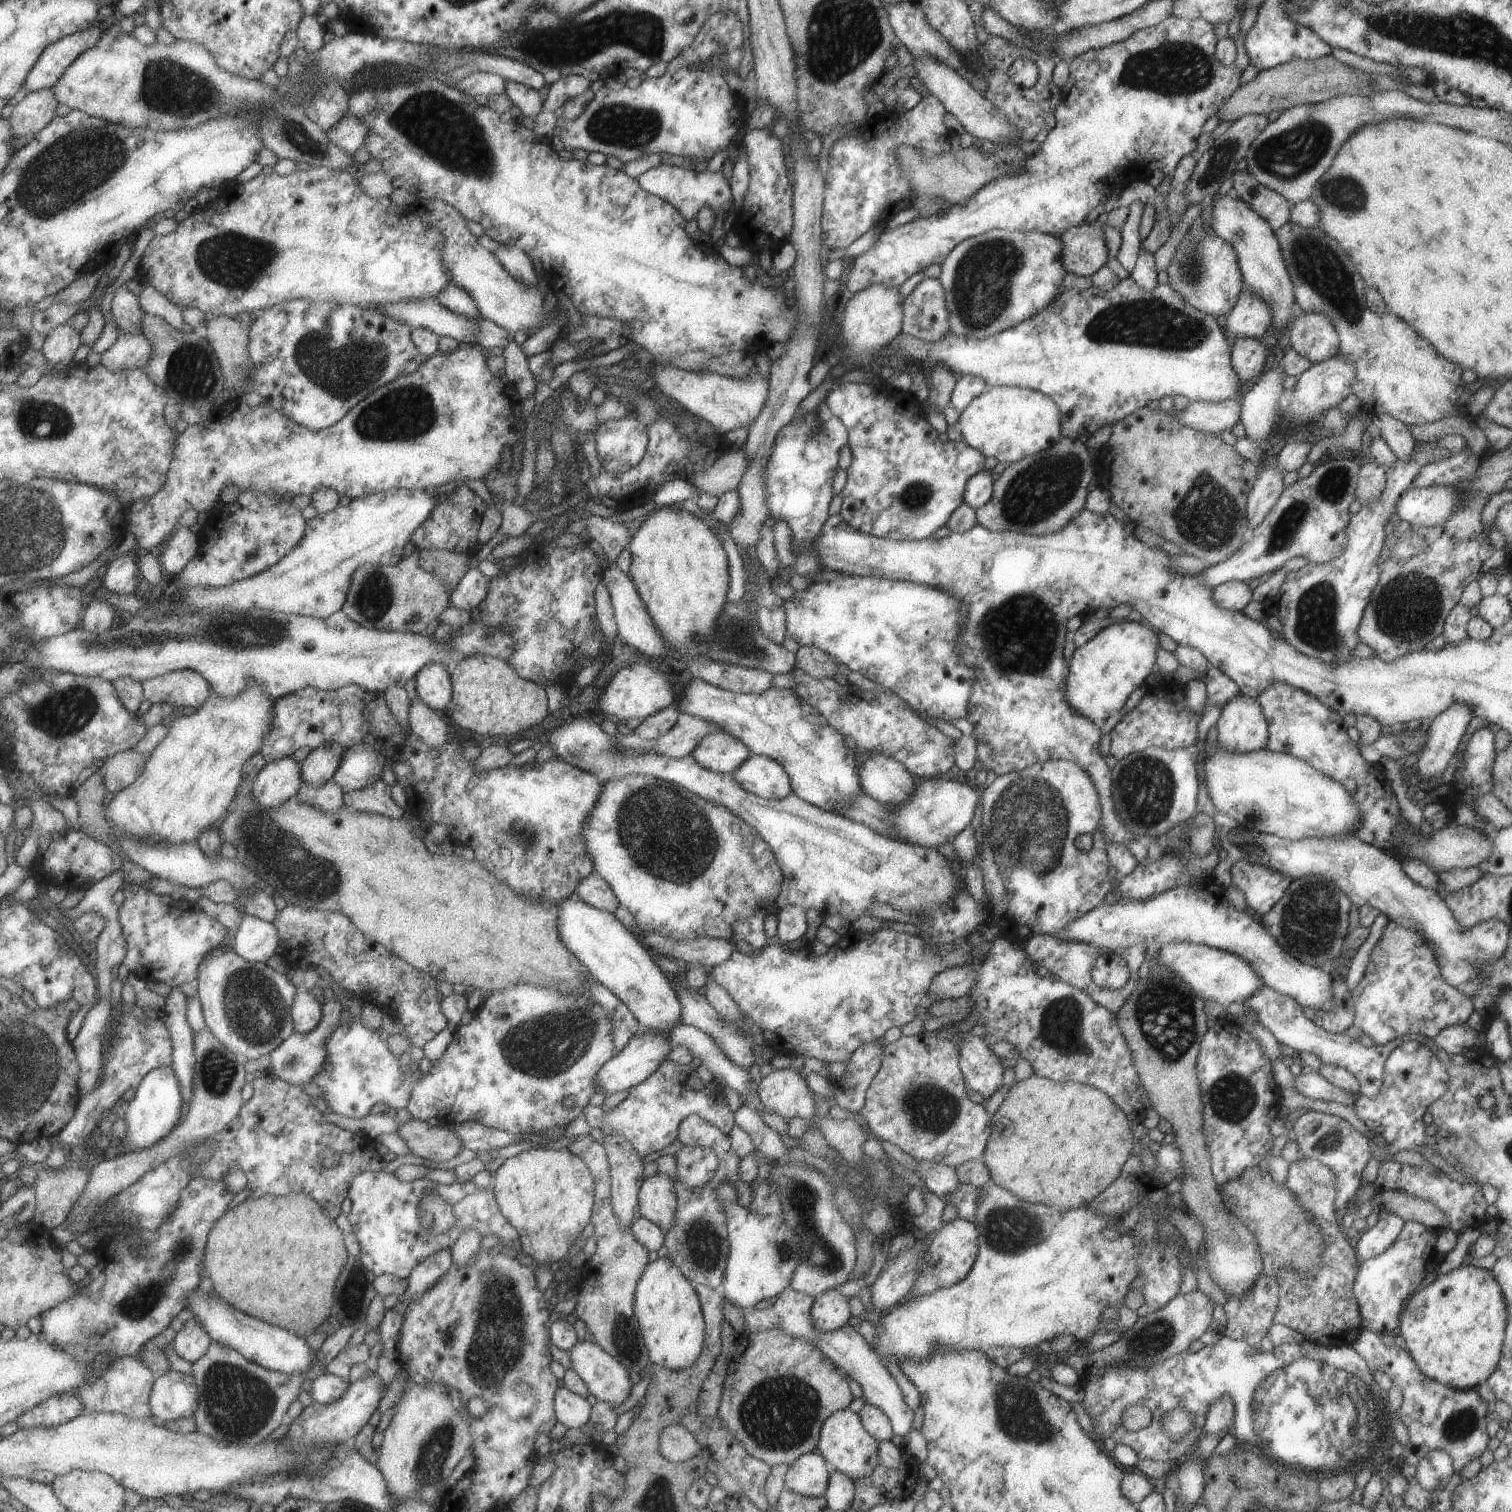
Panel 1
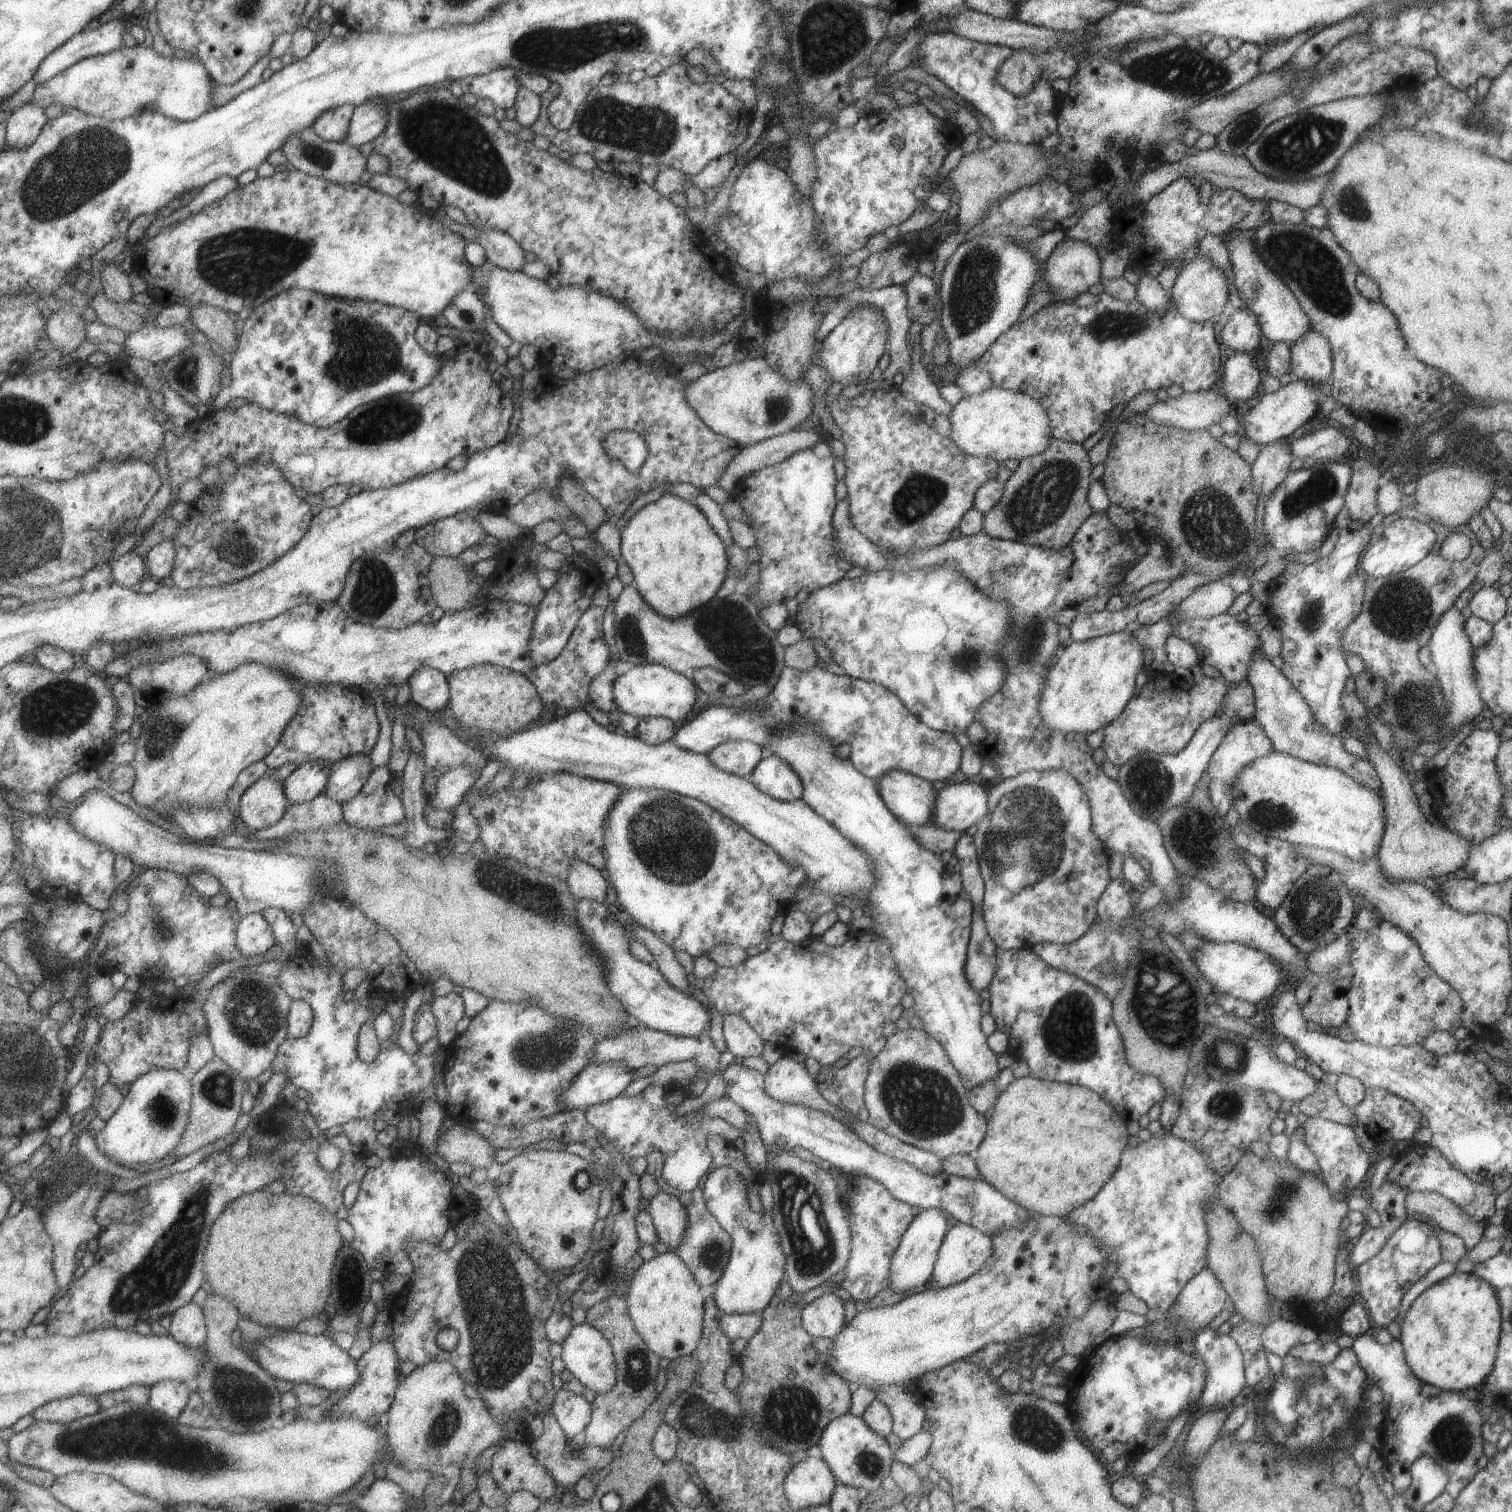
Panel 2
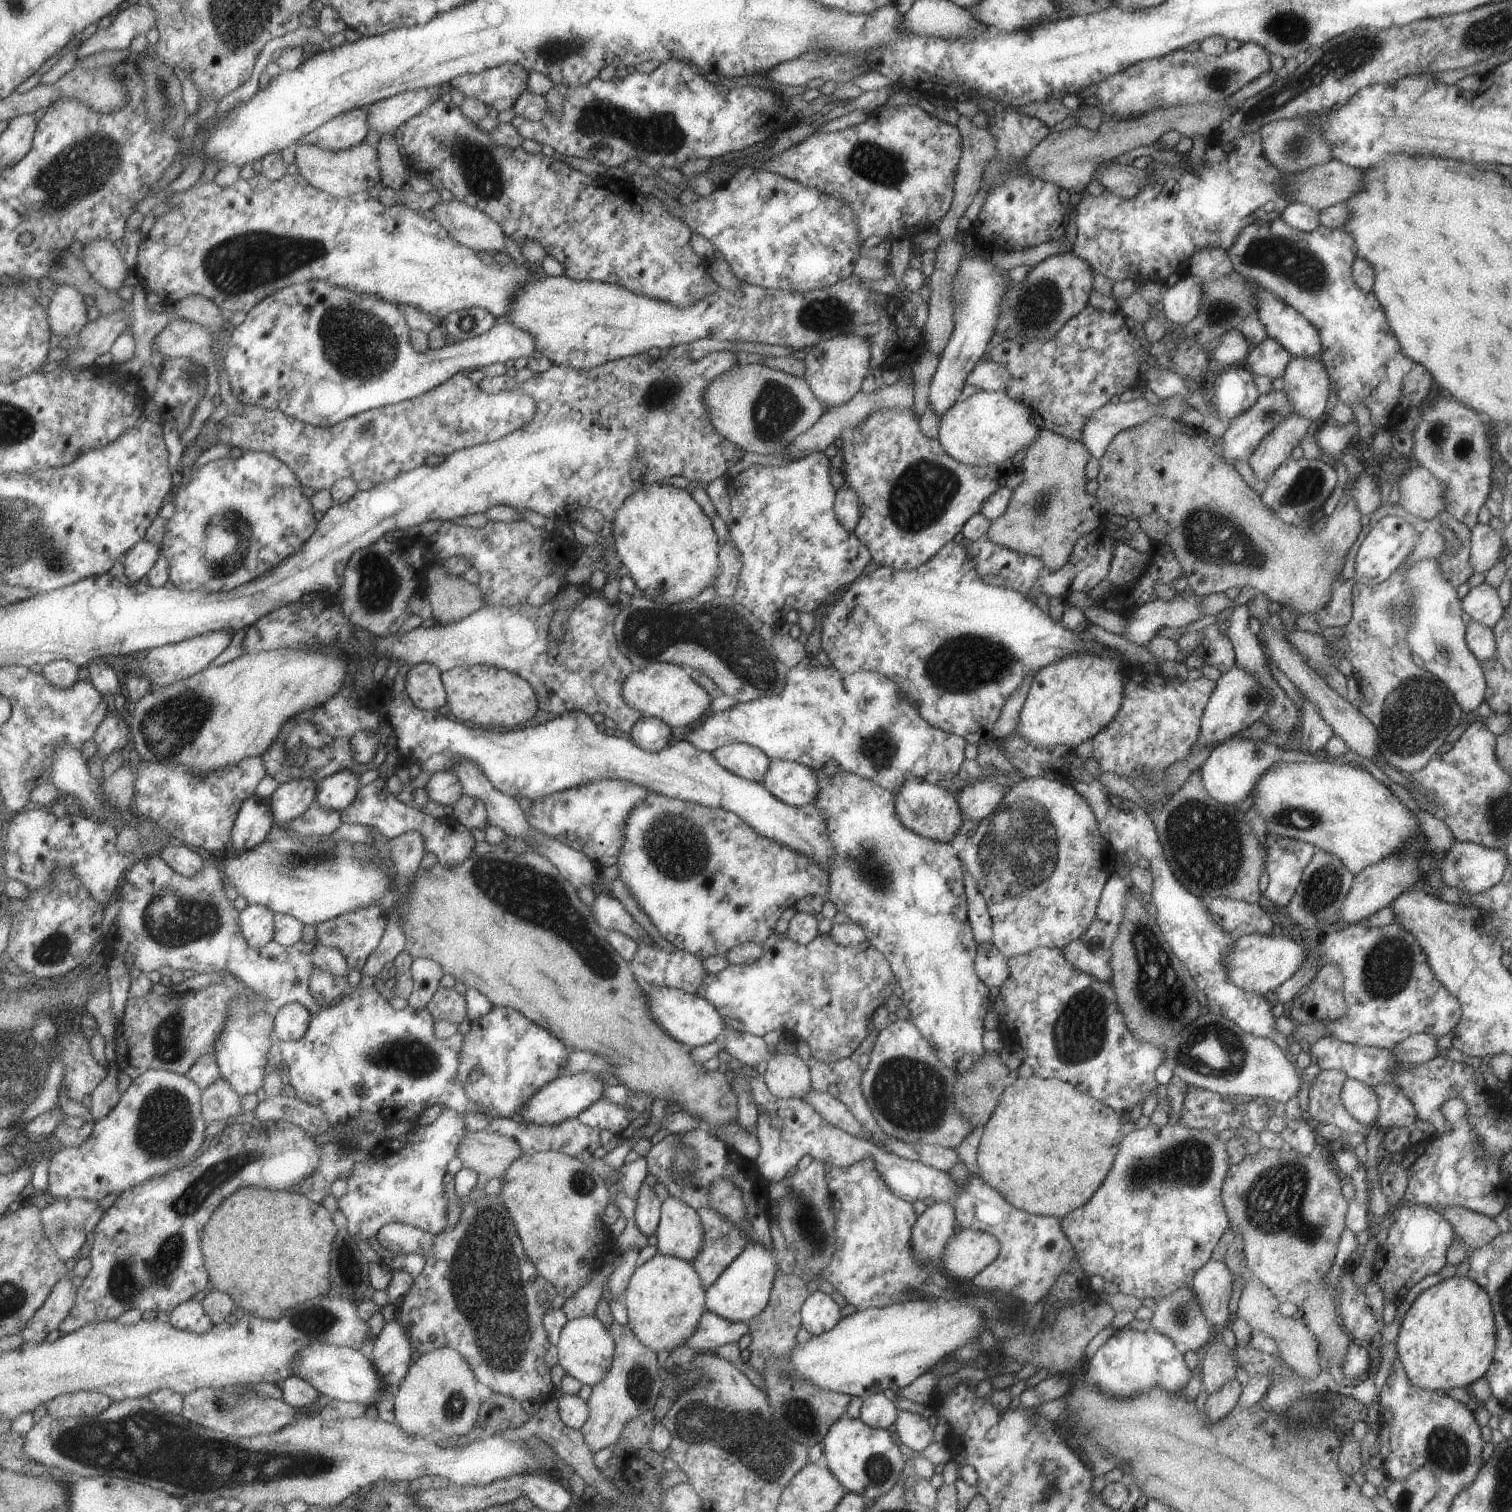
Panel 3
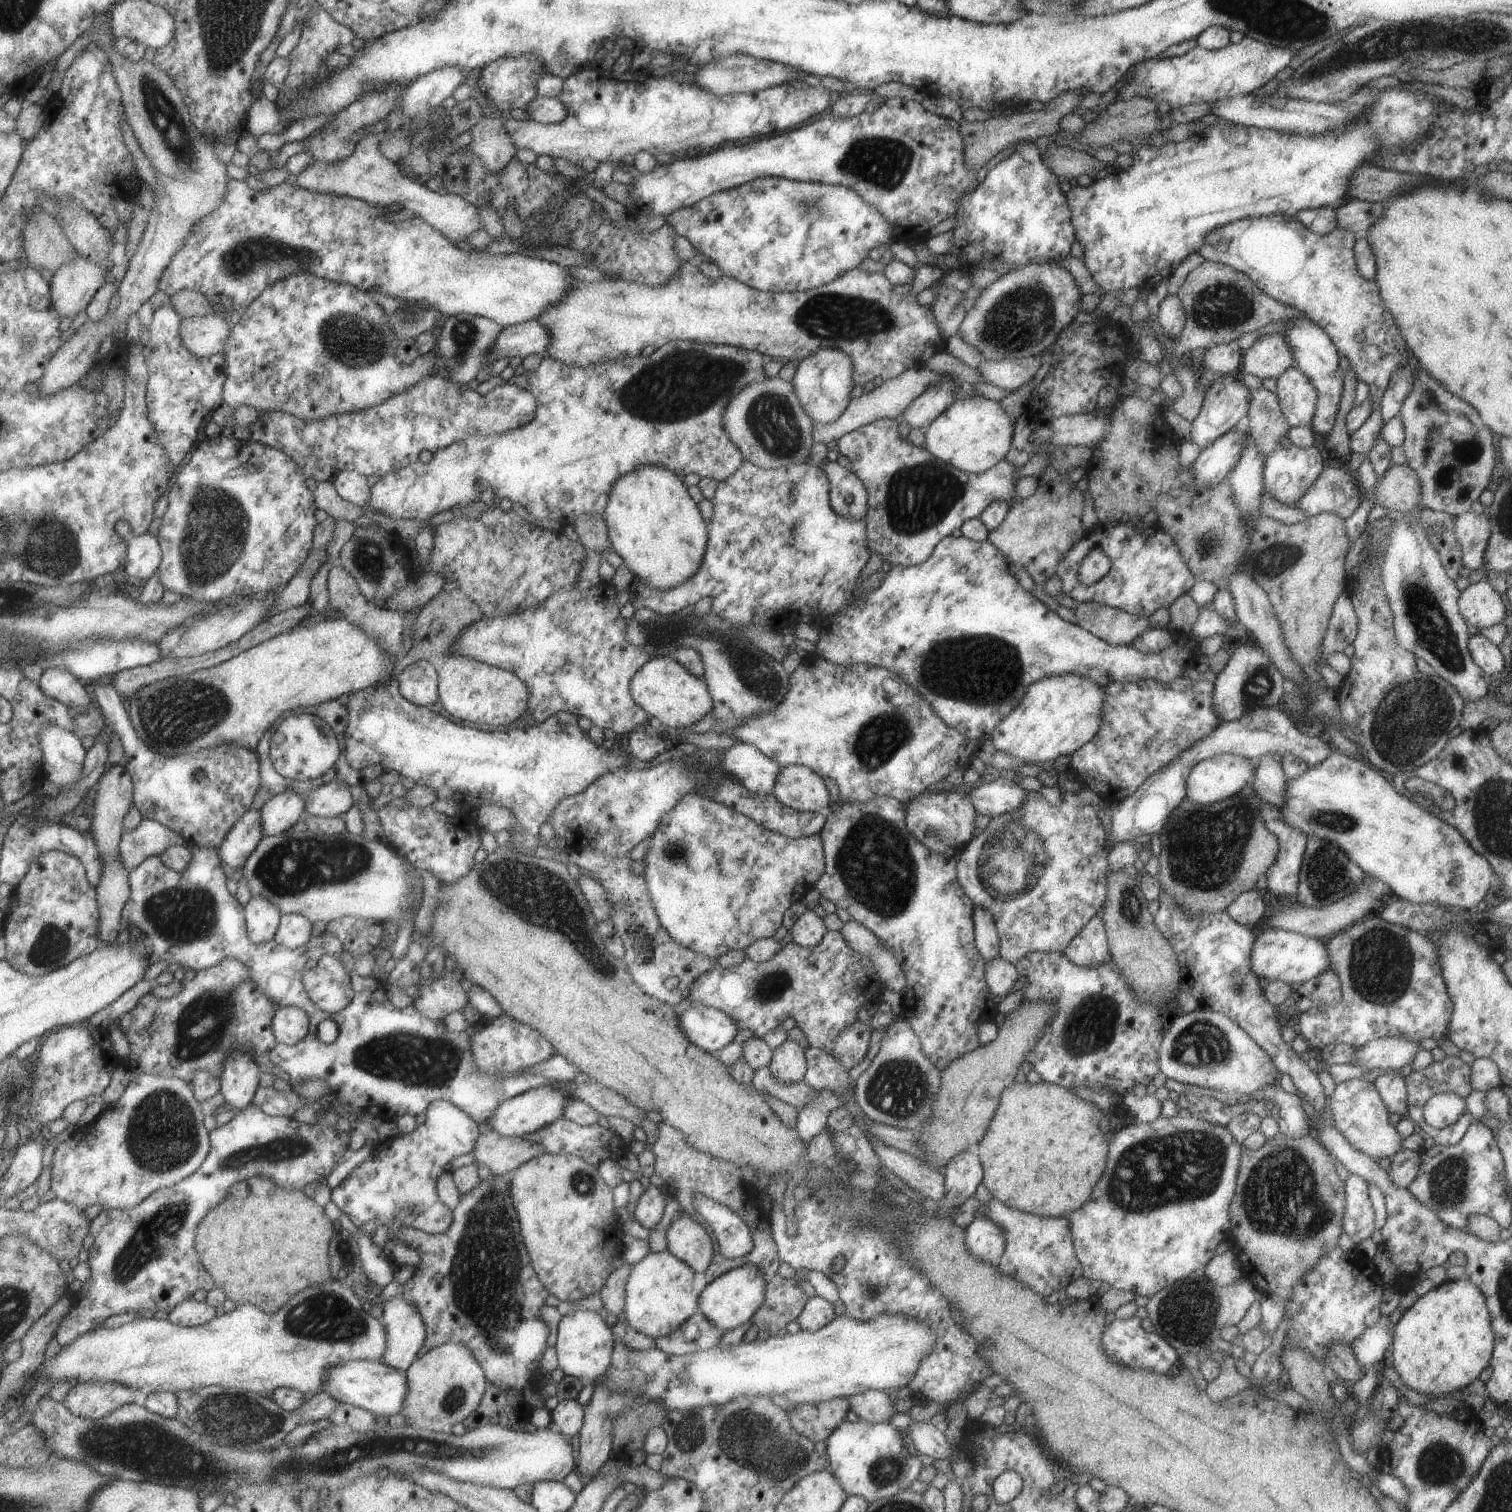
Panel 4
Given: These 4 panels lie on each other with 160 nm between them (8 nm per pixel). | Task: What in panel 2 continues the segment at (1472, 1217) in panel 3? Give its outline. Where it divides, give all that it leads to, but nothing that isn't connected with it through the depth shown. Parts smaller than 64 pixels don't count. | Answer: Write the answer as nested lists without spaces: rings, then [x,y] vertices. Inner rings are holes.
[[[1408,1192],[1404,1198],[1404,1207],[1408,1214],[1415,1212],[1436,1229],[1458,1236],[1467,1251],[1482,1240],[1487,1224],[1468,1217],[1453,1202],[1434,1192]]]

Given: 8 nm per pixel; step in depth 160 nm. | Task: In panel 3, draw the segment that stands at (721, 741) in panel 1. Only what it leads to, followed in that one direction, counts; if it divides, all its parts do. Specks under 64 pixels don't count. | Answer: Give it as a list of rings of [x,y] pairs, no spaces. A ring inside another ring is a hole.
[[[743,743],[724,745],[710,754],[725,771],[757,783],[762,783],[770,762],[759,748]]]

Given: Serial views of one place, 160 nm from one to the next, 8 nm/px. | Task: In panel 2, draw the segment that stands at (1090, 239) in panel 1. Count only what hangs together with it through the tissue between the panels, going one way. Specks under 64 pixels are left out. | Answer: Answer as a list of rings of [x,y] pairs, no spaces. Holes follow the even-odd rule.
[[[1069,237],[1061,239],[1043,264],[1042,282],[1048,284],[1047,292],[1055,292],[1054,300],[1051,302],[1073,298],[1075,295],[1087,291],[1089,286],[1095,282],[1100,282],[1099,265],[1101,257],[1096,248],[1088,242]]]

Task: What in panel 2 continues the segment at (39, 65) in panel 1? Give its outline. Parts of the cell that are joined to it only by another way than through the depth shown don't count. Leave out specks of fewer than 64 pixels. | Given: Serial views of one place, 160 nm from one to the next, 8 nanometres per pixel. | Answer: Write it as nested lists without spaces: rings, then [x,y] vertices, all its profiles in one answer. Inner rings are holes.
[[[112,19],[96,29],[81,31],[42,62],[34,80],[37,85],[46,83],[80,60],[121,48],[124,45],[123,34],[125,34],[124,19]]]

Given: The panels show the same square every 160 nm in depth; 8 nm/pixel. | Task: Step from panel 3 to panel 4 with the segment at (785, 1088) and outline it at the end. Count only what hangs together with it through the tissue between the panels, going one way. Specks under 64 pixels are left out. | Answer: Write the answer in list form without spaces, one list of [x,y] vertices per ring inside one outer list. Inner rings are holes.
[[[792,1041],[783,1042],[772,1050],[767,1068],[776,1081],[783,1083],[803,1081],[806,1071],[804,1048]]]

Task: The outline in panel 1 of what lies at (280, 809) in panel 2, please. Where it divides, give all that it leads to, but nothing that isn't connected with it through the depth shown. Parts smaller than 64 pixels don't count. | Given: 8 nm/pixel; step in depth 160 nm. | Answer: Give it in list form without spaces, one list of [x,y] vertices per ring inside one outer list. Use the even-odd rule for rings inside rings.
[[[294,756],[285,757],[281,760],[266,764],[261,772],[258,772],[254,780],[254,796],[255,798],[268,809],[274,809],[284,805],[292,797],[297,797],[301,787],[304,785],[302,777],[302,763]]]

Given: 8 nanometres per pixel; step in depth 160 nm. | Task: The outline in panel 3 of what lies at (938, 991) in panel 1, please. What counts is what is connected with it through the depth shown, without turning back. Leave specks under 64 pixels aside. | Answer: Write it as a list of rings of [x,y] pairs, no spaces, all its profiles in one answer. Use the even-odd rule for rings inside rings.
[[[991,942],[978,944],[974,957],[974,970],[977,978],[987,989],[998,987],[1007,978],[1007,959],[1005,959]]]

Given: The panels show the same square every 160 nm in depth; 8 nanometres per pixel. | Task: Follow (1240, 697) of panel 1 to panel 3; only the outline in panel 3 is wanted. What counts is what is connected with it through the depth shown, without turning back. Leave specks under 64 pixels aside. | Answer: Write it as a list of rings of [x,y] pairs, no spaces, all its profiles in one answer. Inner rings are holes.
[[[1235,736],[1231,740],[1217,744],[1212,749],[1208,758],[1200,766],[1199,776],[1207,796],[1212,800],[1227,805],[1239,804],[1253,790],[1259,776],[1263,775],[1263,772],[1266,772],[1275,762],[1303,763],[1306,759],[1302,751],[1279,750],[1272,741],[1257,742],[1251,738]]]

